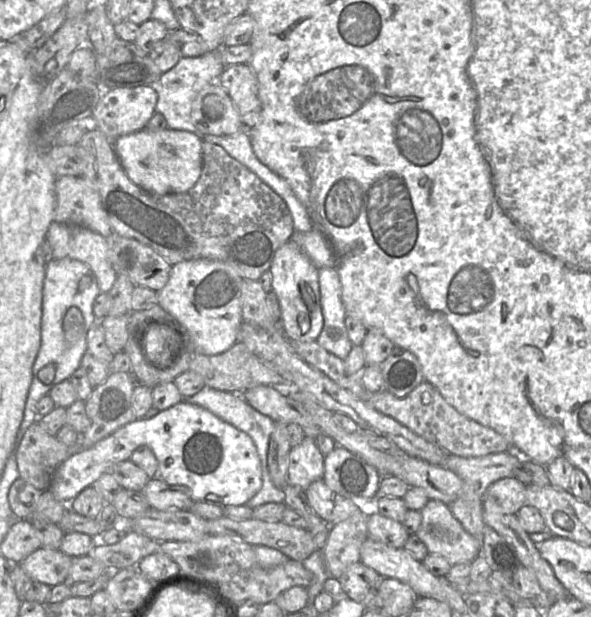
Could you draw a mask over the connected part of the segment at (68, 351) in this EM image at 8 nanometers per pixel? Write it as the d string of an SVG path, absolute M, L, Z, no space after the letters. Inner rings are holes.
M63 258L53 259L47 263L43 285L41 346L32 368L33 380L19 429L24 434L29 426L38 419L37 404L39 400L48 395L56 384L68 379L80 367L82 357L87 351L88 331L100 321L97 320L93 312L94 301L100 293L96 276L84 262ZM87 275L91 277L92 282L88 288L83 288L80 282ZM48 364L55 365L56 375L52 383L44 384L40 381L38 374Z

